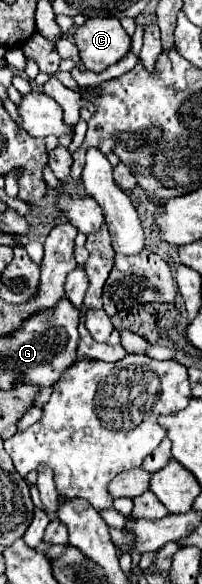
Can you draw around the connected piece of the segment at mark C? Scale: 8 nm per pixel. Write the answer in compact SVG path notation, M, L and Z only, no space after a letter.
M117 17L87 19L85 25L75 29L73 39L81 63L87 71L95 73L117 63L131 49L131 37L125 33Z

